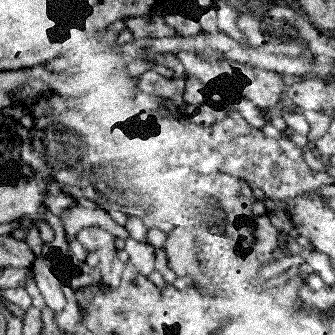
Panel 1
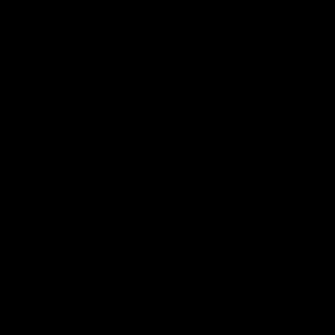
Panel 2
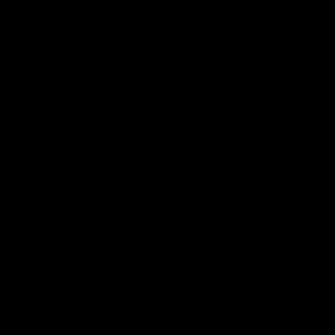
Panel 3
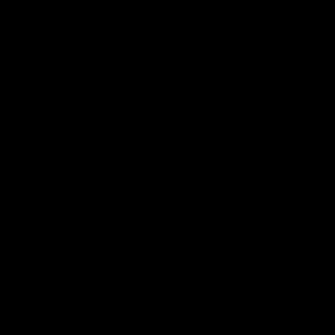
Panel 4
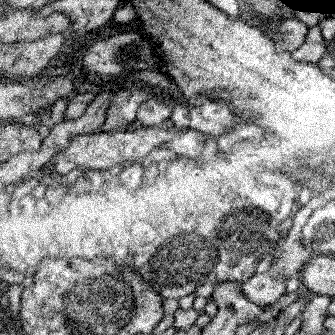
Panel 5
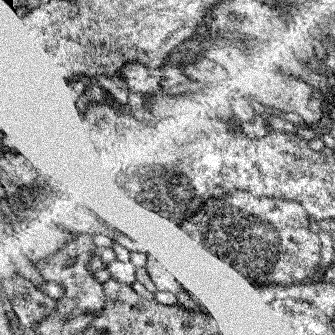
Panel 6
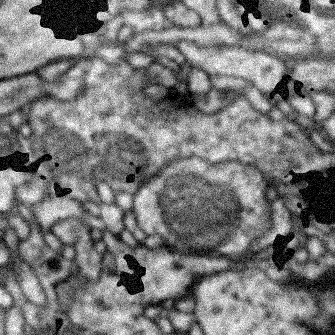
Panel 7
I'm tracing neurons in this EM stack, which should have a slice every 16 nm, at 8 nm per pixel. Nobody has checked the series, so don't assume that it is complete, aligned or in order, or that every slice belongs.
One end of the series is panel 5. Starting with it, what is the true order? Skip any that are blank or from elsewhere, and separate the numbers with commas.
5, 6, 7, 1

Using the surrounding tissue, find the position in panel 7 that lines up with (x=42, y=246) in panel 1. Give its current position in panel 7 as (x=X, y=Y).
(x=18, y=242)

